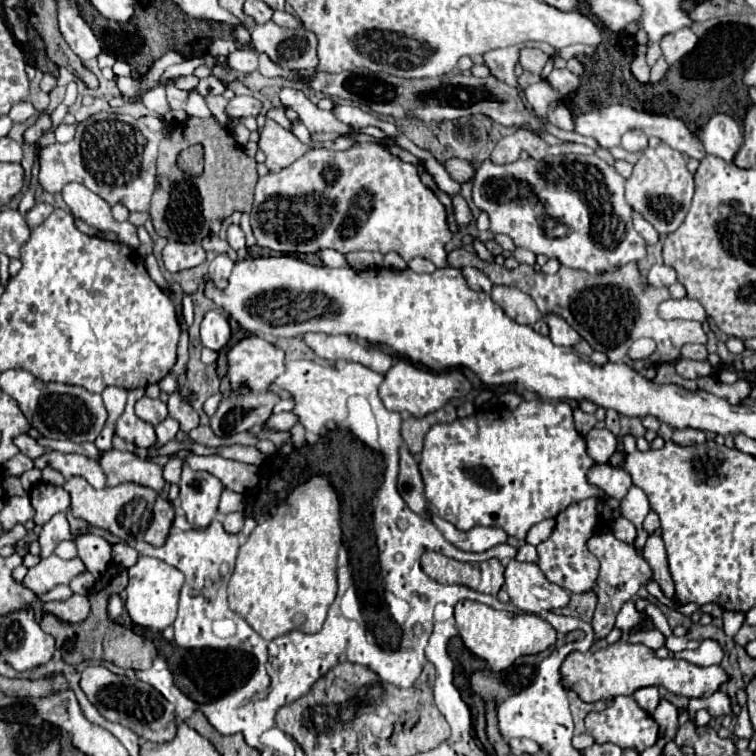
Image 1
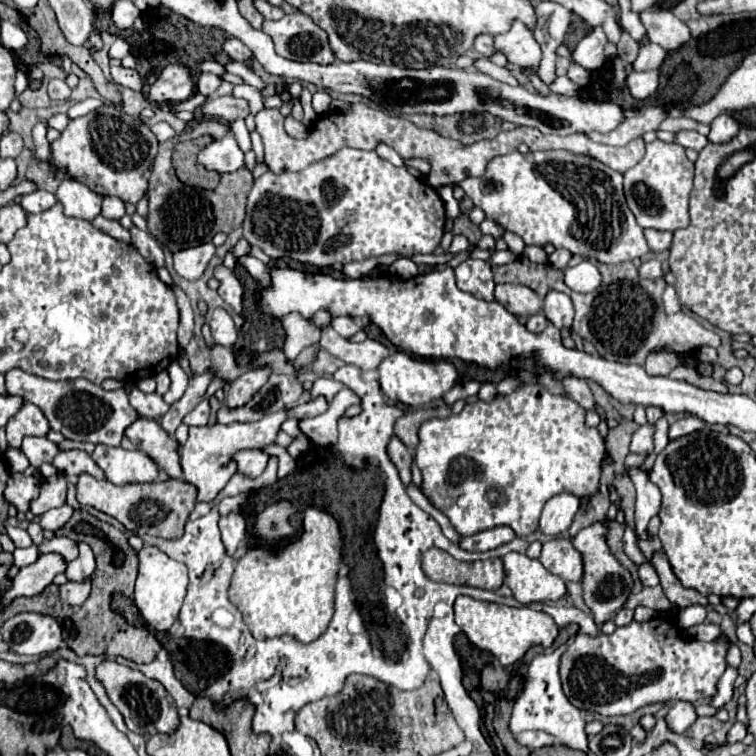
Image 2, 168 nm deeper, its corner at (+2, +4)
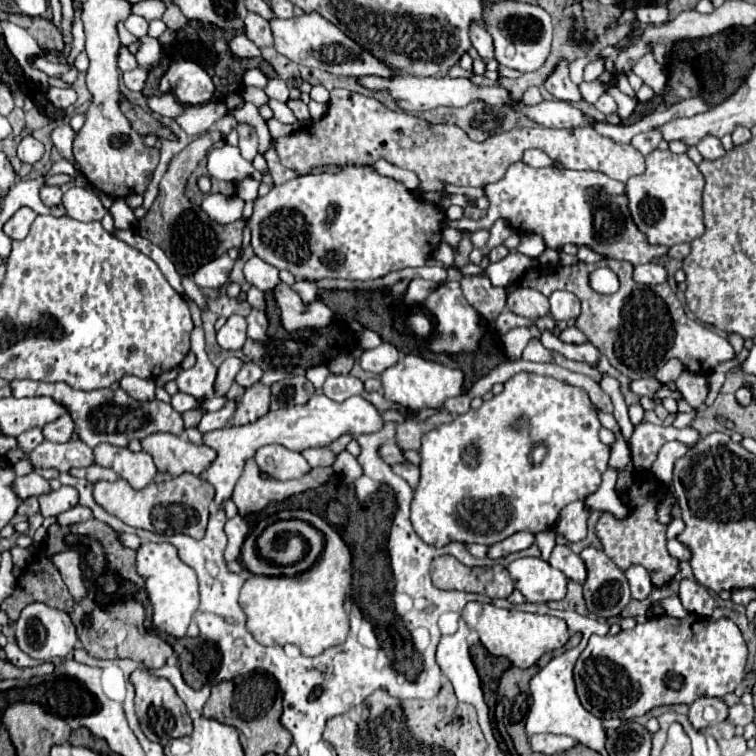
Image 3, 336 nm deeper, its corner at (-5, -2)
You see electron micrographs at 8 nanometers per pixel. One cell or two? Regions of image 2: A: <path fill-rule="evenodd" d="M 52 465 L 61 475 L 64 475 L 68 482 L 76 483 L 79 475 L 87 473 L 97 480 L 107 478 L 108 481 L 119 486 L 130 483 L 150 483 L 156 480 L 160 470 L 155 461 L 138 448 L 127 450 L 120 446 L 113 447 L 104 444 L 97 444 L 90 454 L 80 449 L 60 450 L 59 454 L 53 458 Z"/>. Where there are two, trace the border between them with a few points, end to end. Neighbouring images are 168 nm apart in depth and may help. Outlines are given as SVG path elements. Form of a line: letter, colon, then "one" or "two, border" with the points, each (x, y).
A: two, border (90, 453), (91, 458), (103, 471), (104, 477)

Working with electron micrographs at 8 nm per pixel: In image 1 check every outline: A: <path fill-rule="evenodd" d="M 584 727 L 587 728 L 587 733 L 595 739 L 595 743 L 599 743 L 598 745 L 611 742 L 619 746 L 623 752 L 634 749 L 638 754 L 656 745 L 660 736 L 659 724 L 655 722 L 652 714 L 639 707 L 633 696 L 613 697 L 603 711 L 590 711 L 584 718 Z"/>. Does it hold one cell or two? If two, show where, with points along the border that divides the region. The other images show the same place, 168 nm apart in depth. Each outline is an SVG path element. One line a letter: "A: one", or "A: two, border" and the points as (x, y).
A: one

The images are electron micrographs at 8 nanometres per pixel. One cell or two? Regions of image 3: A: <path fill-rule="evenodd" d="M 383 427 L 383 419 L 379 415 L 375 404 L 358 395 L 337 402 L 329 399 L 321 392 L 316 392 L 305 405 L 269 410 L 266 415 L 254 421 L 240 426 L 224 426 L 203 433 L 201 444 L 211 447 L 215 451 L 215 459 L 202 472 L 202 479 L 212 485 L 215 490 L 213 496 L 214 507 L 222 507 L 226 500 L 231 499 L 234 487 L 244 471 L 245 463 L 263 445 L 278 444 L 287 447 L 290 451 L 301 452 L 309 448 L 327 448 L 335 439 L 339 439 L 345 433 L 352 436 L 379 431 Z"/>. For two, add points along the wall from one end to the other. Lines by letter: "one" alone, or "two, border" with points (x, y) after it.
A: one

